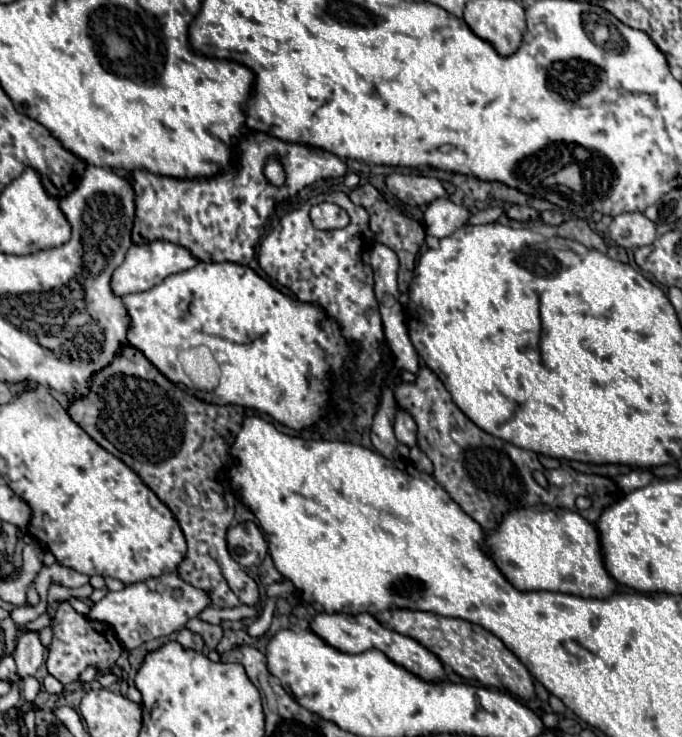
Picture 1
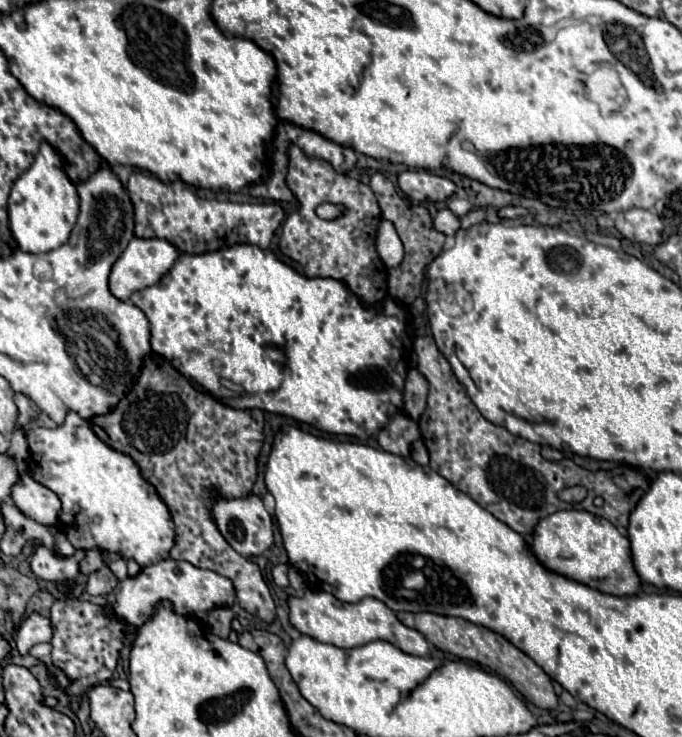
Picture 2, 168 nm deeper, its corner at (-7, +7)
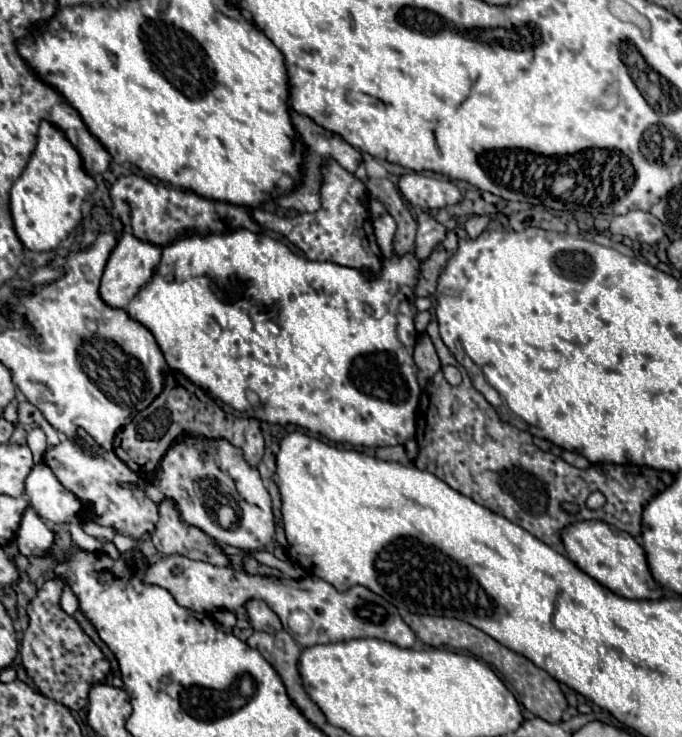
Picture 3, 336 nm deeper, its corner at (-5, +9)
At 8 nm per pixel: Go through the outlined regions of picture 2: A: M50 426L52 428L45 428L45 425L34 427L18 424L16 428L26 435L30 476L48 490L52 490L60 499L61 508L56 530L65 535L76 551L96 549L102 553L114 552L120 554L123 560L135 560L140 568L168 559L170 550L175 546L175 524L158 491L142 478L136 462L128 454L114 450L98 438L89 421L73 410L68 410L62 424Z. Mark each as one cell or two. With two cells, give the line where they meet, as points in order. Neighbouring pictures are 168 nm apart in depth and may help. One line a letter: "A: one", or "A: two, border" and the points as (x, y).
A: one

